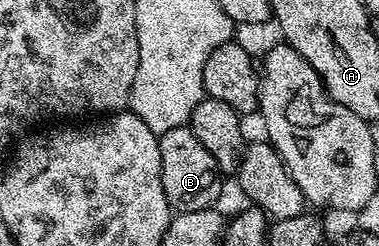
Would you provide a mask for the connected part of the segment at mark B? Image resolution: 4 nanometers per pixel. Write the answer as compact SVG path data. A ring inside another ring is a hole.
M182 125L173 131L165 131L159 137L161 151L161 183L172 210L188 213L212 208L216 204L219 192L223 189L224 178L221 176L217 163L201 142L197 135L187 126Z

